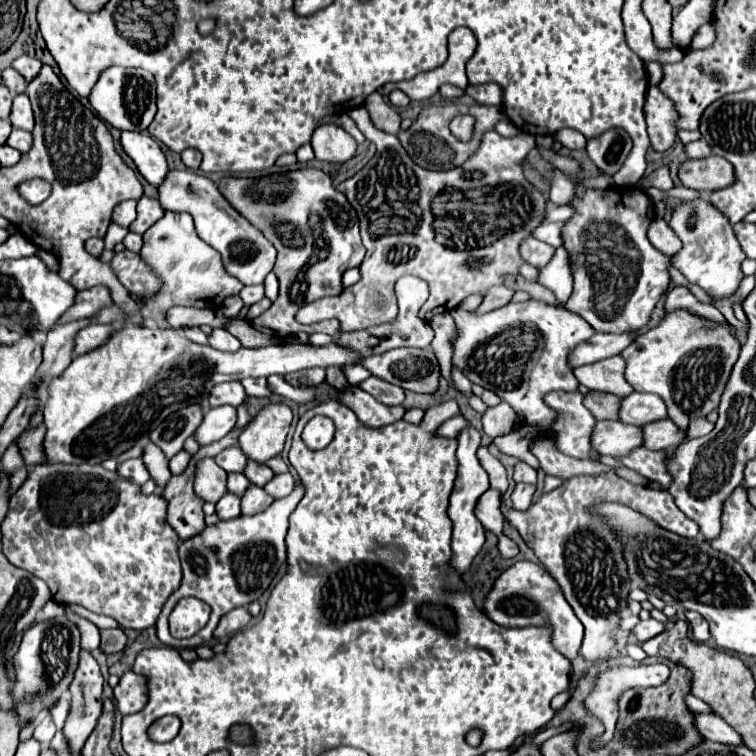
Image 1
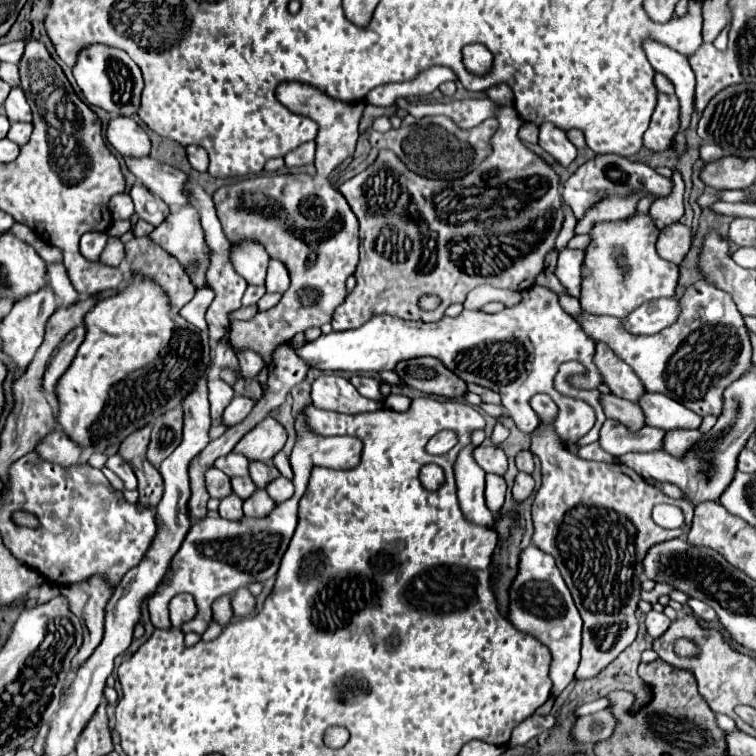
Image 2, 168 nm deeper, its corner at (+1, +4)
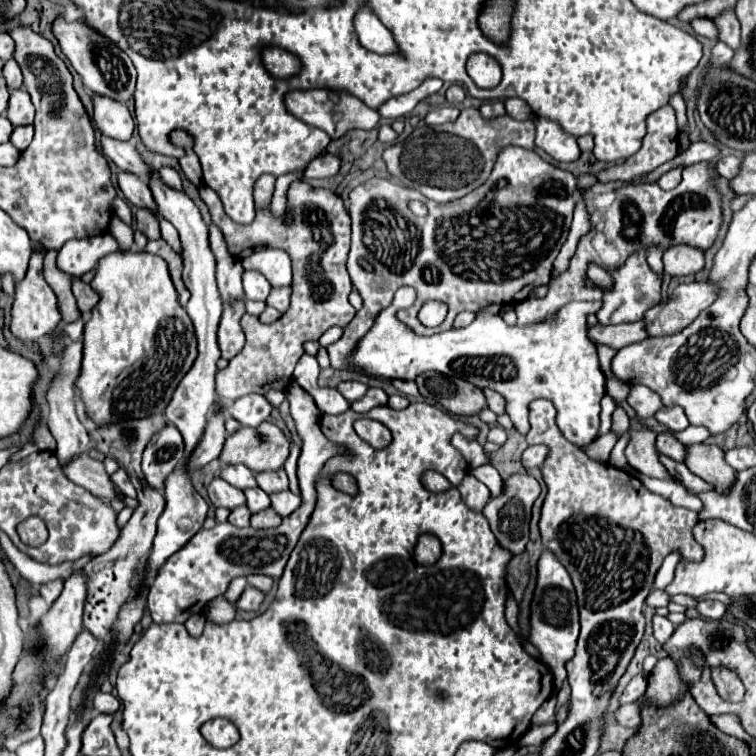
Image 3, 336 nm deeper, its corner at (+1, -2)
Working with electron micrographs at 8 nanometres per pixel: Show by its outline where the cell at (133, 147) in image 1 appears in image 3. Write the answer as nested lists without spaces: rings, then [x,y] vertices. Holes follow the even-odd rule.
[[[92,96],[92,100],[94,100],[94,120],[98,130],[114,140],[130,140],[136,126],[126,104],[104,96]]]

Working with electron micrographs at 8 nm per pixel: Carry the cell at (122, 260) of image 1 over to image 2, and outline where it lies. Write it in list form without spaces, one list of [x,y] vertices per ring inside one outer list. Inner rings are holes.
[[[148,236],[134,238],[126,244],[126,260],[130,262],[132,272],[146,274],[160,286],[166,286],[172,306],[182,308],[194,298],[196,288],[190,284],[190,278],[182,264]]]

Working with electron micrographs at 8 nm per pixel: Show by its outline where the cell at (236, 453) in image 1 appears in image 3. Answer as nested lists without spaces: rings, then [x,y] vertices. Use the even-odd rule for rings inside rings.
[[[234,464],[234,466],[224,466],[220,470],[220,478],[226,480],[228,484],[244,490],[244,488],[254,488],[256,486],[256,480],[254,480],[254,474],[250,468],[242,466],[242,464]]]

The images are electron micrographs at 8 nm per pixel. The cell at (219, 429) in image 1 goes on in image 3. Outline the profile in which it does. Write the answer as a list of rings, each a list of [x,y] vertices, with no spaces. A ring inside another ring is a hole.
[[[250,394],[234,400],[226,410],[242,426],[260,426],[260,422],[264,422],[270,416],[272,406],[264,396]]]

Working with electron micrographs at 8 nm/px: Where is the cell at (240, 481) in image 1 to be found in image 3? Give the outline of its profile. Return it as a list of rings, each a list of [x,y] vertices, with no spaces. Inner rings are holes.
[[[260,488],[244,490],[244,496],[246,496],[246,506],[250,512],[260,512],[270,506],[270,496]]]

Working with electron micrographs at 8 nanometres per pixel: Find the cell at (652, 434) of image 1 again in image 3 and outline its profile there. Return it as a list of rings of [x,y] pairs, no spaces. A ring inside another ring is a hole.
[[[708,444],[686,446],[684,464],[688,466],[690,472],[700,476],[702,480],[714,484],[718,492],[730,488],[736,476],[736,472],[726,464],[724,452],[718,446],[708,446]]]

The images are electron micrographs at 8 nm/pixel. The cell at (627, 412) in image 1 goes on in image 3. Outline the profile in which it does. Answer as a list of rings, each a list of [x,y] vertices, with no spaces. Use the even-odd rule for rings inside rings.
[[[664,406],[662,410],[658,410],[658,414],[654,414],[654,418],[672,432],[682,432],[690,426],[690,422],[688,422],[688,418],[680,406],[672,406],[672,408]]]

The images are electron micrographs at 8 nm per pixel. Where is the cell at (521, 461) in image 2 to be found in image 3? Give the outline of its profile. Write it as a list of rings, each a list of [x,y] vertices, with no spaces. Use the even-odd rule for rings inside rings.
[[[528,446],[522,454],[522,466],[528,470],[528,468],[534,468],[534,466],[542,466],[542,462],[546,460],[546,446]]]

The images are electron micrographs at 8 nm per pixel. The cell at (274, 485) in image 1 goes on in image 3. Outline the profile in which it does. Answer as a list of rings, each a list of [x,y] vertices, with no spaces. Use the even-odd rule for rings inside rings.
[[[290,490],[270,494],[270,500],[272,500],[272,508],[274,508],[280,516],[288,516],[288,514],[292,514],[292,512],[300,506],[300,496],[292,494]]]

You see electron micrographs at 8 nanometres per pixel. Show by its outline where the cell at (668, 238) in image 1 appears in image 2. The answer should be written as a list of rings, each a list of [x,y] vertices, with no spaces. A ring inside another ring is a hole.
[[[674,224],[674,226],[668,226],[660,232],[656,250],[664,260],[680,266],[690,250],[690,244],[692,244],[690,228],[684,224]]]

